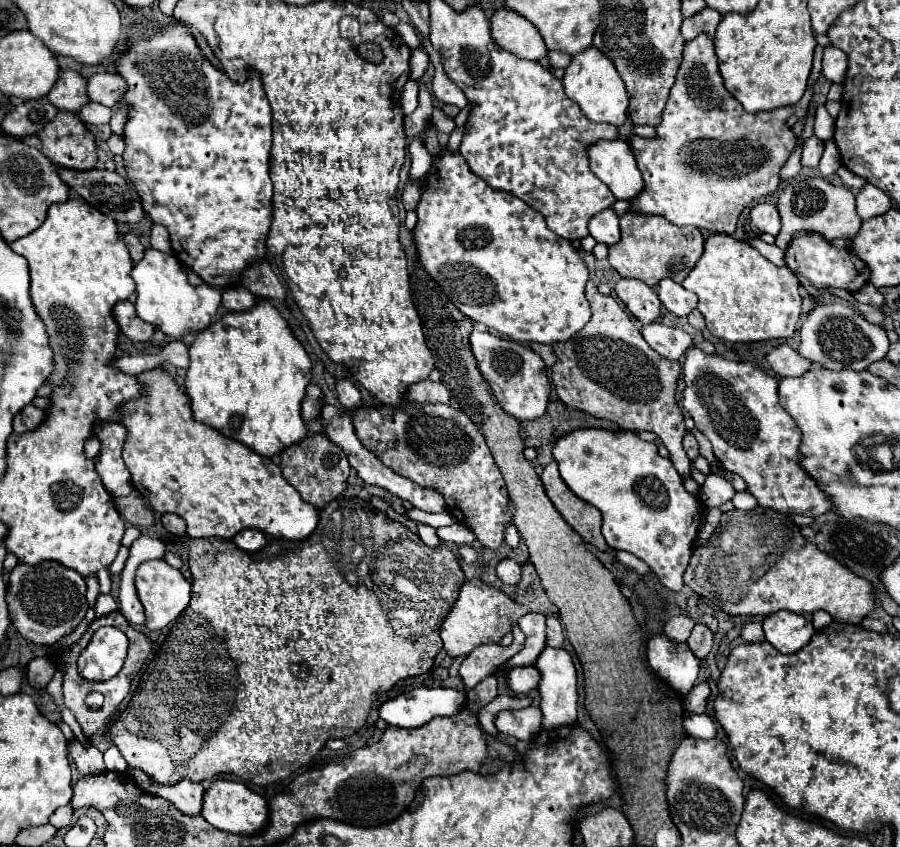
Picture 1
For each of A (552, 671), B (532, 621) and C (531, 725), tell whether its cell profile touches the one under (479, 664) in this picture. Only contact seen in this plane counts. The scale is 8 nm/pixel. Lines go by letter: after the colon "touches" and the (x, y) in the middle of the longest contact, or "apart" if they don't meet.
A: apart
B: touches (515, 653)
C: apart

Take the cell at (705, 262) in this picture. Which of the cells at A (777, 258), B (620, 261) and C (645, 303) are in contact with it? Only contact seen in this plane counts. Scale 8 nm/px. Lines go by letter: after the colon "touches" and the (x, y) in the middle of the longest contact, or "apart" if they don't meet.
A: touches (762, 255)
B: touches (695, 263)
C: apart

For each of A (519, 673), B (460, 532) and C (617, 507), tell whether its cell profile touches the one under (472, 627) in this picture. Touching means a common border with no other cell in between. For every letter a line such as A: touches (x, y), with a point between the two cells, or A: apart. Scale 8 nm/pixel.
A: apart
B: apart
C: apart

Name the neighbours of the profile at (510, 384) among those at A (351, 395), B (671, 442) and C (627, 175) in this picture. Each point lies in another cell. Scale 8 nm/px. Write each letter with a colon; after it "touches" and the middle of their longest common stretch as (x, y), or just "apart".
A: apart
B: touches (550, 379)
C: apart

